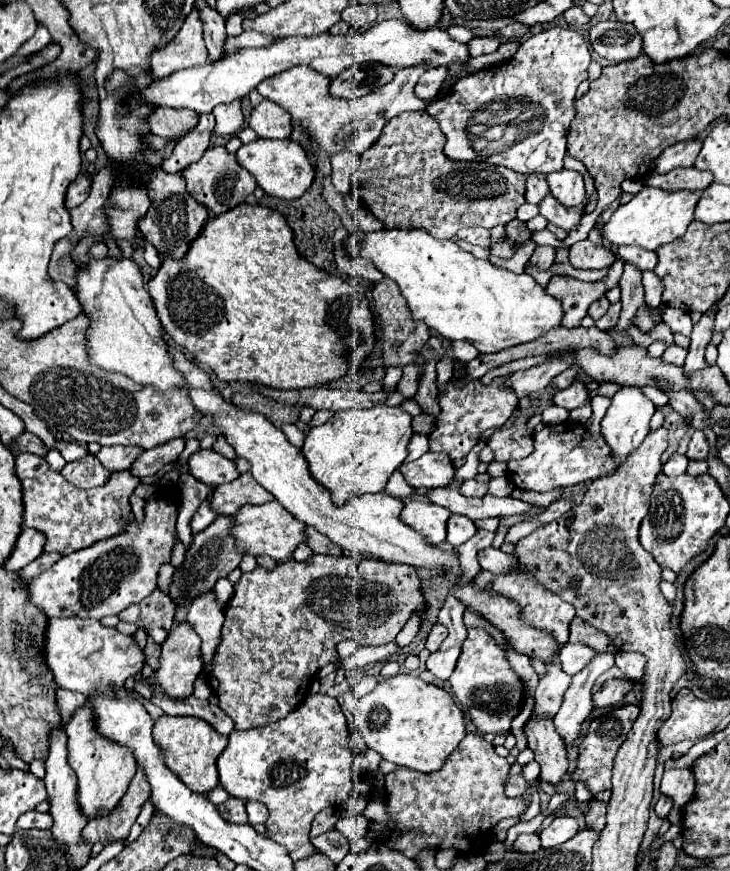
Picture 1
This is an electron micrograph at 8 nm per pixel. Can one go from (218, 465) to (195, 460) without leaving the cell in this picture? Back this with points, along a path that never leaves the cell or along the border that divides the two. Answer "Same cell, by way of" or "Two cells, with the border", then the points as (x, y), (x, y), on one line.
Same cell, by way of (207, 466)

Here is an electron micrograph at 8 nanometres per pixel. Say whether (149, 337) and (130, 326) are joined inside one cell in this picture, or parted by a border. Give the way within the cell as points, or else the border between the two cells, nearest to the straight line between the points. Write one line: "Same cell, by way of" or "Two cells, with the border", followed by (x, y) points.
Same cell, by way of (148, 338)

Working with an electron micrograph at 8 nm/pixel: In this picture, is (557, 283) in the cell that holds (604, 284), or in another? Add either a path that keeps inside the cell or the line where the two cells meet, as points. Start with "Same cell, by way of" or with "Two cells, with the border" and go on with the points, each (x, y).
Same cell, by way of (576, 287)

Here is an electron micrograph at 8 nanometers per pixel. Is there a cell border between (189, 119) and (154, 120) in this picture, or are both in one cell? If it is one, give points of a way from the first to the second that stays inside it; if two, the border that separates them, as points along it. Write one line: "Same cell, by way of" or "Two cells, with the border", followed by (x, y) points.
Same cell, by way of (171, 119)

